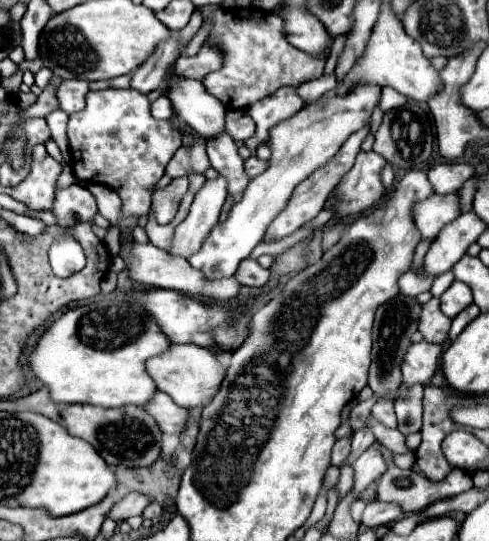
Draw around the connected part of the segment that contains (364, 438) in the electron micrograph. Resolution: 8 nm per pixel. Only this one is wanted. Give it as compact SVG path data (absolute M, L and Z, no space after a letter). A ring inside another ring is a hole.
M365 427L365 429L361 429L361 431L355 431L353 433L353 437L351 437L351 447L353 447L353 451L351 451L351 457L349 457L349 465L351 465L351 461L355 461L371 443L375 443L375 435L373 435L373 431L369 429L369 427Z

